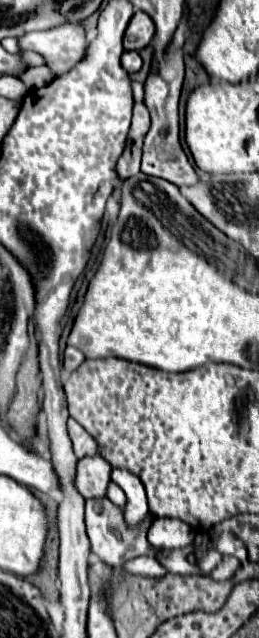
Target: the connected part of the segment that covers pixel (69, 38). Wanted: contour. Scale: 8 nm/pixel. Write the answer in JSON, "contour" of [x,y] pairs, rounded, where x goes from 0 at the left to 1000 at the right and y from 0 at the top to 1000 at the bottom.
{"contour":[[[247,36],[185,49],[124,49],[69,58],[77,80],[139,80],[193,99],[208,118],[255,114],[317,89],[332,77],[332,58],[317,39]]]}

